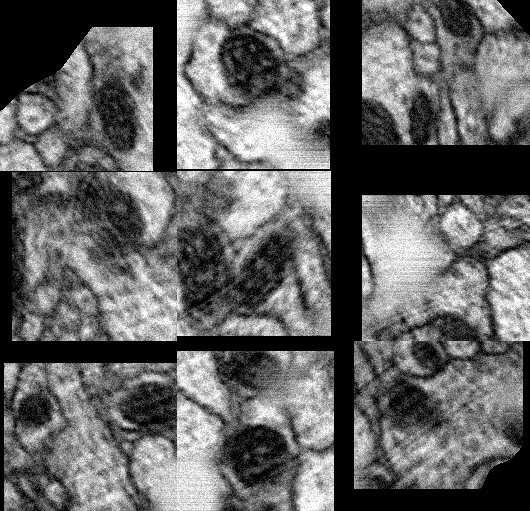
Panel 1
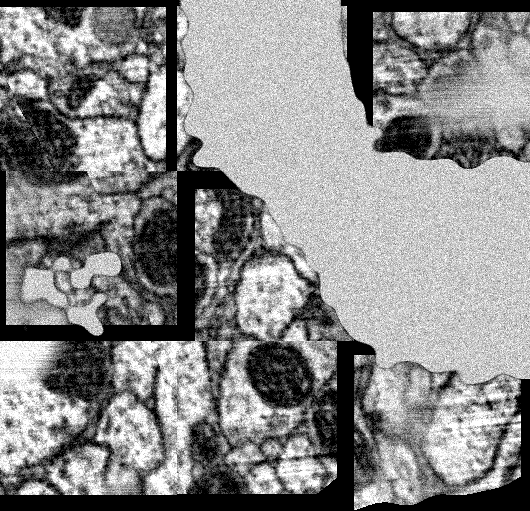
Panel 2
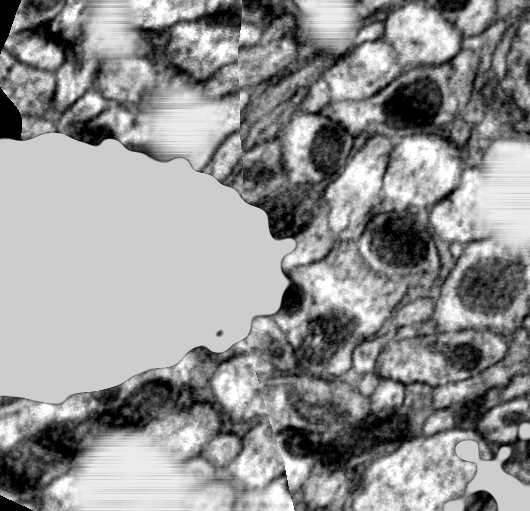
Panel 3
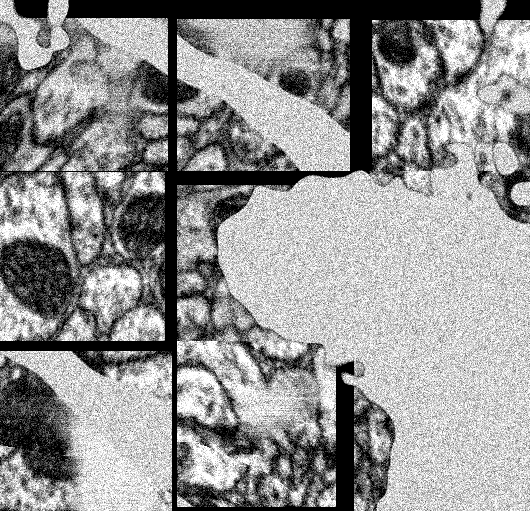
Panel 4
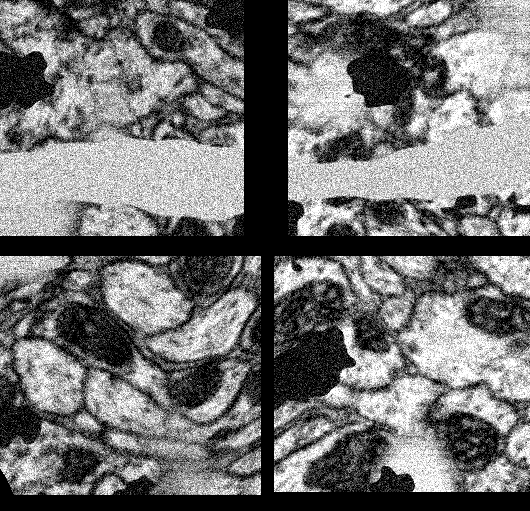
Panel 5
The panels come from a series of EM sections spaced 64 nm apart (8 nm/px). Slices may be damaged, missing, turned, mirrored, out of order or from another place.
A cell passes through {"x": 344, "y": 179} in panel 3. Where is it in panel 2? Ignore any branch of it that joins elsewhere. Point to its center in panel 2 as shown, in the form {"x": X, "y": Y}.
{"x": 271, "y": 294}

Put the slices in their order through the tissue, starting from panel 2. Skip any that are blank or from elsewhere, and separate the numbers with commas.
2, 4, 1, 5, 3

